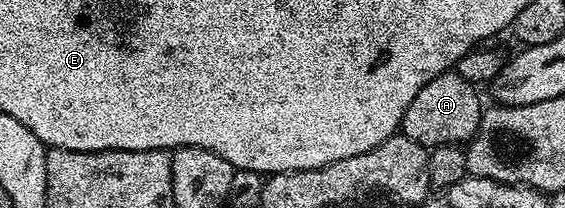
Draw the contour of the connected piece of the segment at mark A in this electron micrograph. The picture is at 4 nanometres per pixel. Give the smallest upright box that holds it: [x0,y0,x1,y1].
[402,70,485,149]

